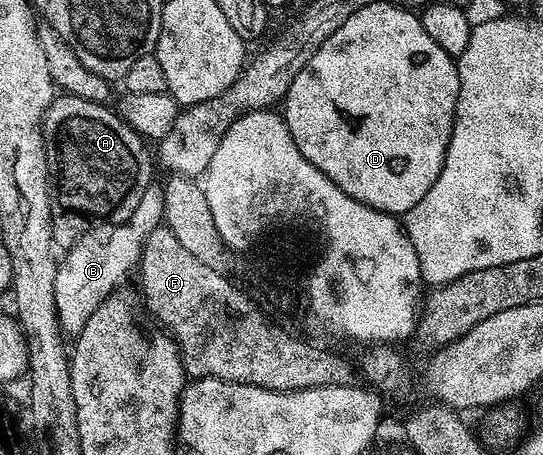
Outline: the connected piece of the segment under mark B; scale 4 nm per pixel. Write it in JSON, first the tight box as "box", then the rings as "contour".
{"box":[54,185,164,336],"contour":[[[153,185],[142,193],[142,201],[138,201],[125,223],[109,226],[96,234],[89,233],[63,252],[54,277],[54,301],[65,336],[79,335],[80,330],[88,326],[89,319],[103,308],[104,300],[127,277],[128,271],[137,270],[146,237],[164,222],[164,193],[159,186]]]}

